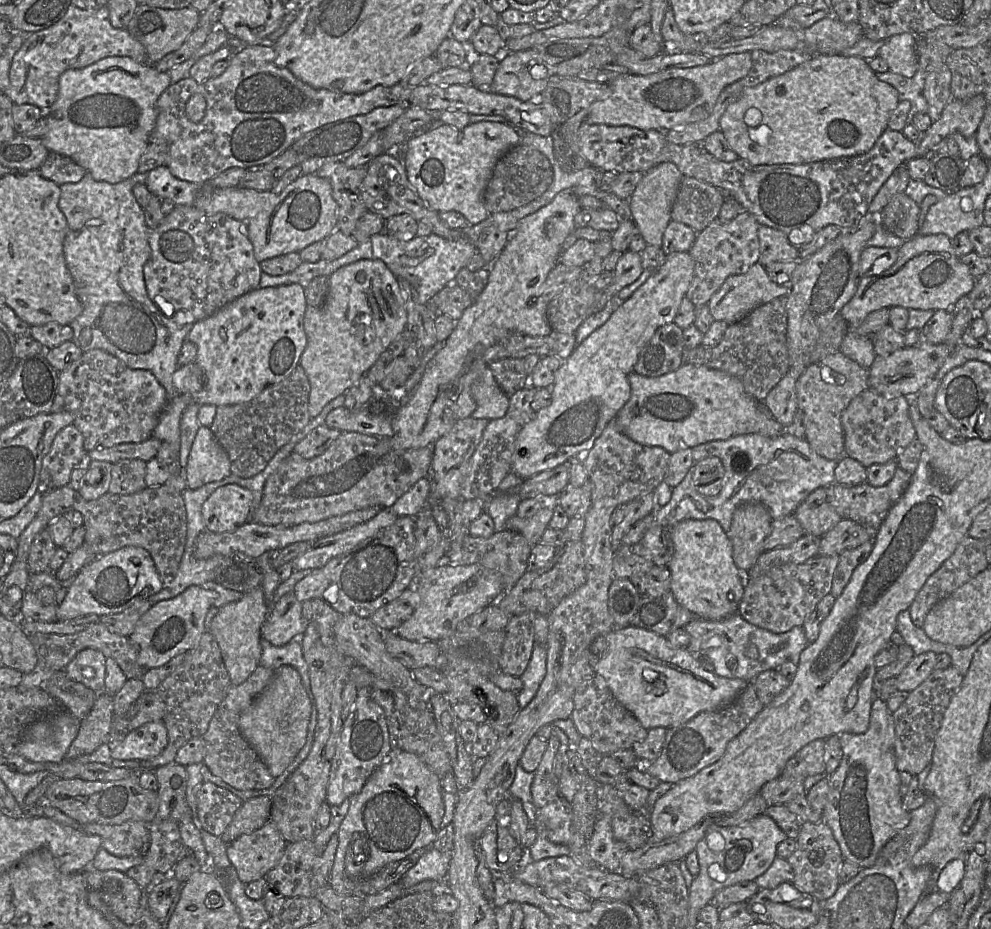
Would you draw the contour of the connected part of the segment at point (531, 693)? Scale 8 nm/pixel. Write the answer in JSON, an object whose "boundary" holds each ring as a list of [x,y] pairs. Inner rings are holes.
{"boundary":[[[535,642],[529,664],[520,677],[523,688],[517,693],[518,704],[524,708],[535,696],[547,672],[547,648]]]}

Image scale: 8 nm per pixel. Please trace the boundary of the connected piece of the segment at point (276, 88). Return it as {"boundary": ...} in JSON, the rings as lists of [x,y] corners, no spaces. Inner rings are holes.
{"boundary":[[[264,41],[262,44],[259,45],[252,45],[252,46],[244,46],[244,48],[238,52],[232,54],[229,59],[229,66],[217,78],[209,78],[203,83],[197,83],[193,78],[185,78],[178,81],[175,84],[171,84],[159,97],[157,100],[157,109],[158,109],[158,116],[156,120],[156,126],[153,132],[150,135],[149,142],[155,141],[166,141],[169,145],[169,161],[167,167],[169,168],[170,172],[178,179],[185,180],[188,182],[198,183],[198,184],[209,184],[208,181],[215,177],[216,175],[222,173],[223,171],[229,168],[245,168],[245,169],[261,169],[261,167],[270,162],[272,159],[276,158],[277,156],[281,155],[287,149],[289,149],[298,139],[304,136],[306,133],[311,132],[321,126],[326,124],[337,122],[340,120],[347,119],[349,117],[357,116],[357,115],[365,115],[375,108],[379,107],[389,107],[393,105],[399,105],[404,109],[409,107],[419,107],[424,110],[433,110],[433,111],[443,111],[447,109],[452,110],[461,110],[463,112],[467,112],[469,114],[477,114],[477,115],[500,115],[504,117],[506,120],[511,122],[512,124],[521,127],[531,133],[542,135],[542,136],[549,136],[552,133],[552,122],[549,119],[549,110],[545,108],[545,104],[534,104],[533,102],[523,102],[515,97],[505,96],[501,94],[494,93],[492,91],[487,90],[480,90],[473,85],[450,85],[448,87],[440,87],[437,85],[431,84],[421,84],[419,86],[406,86],[397,83],[393,86],[376,86],[373,89],[359,95],[354,94],[345,94],[341,92],[334,92],[328,89],[315,89],[310,85],[304,83],[303,81],[299,80],[295,77],[291,71],[286,68],[278,67],[275,64],[276,53],[274,49],[274,45],[269,44],[267,41]],[[196,93],[200,93],[206,99],[206,111],[203,119],[199,123],[194,123],[188,119],[185,112],[186,103],[189,98]]]}

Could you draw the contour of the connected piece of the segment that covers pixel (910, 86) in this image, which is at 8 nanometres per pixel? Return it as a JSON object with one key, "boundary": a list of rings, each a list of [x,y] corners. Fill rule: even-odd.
{"boundary":[[[919,68],[911,78],[904,77],[888,70],[885,73],[876,73],[879,80],[892,85],[899,94],[899,102],[907,100],[911,104],[911,109],[907,117],[907,125],[913,121],[917,113],[927,114],[928,103],[923,96],[925,78],[923,71]]]}

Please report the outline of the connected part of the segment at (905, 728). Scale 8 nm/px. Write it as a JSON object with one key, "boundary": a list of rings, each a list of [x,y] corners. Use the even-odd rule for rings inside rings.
{"boundary":[[[953,666],[933,670],[914,690],[909,692],[901,706],[892,712],[895,728],[895,765],[899,772],[905,771],[917,776],[931,763],[935,737],[940,728],[944,712],[964,676]]]}

